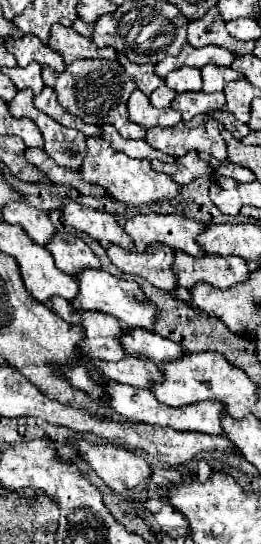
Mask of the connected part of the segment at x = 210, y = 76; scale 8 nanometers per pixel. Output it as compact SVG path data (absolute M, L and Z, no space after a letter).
M208 64L202 68L202 80L204 80L204 92L222 92L224 84L232 80L240 80L244 74L232 70L232 68L220 68L214 64Z

